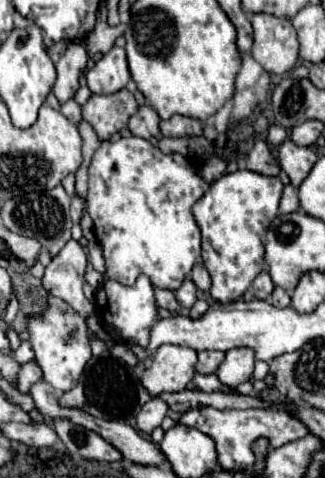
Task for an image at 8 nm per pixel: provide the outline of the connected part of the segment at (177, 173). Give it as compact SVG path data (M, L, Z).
M131 135L131 137L127 137L127 139L121 137L121 139L117 139L117 141L103 141L101 147L95 151L95 155L93 155L93 159L91 159L91 165L89 165L89 193L87 193L87 199L85 199L85 201L87 201L87 211L89 211L89 215L91 215L91 219L93 219L93 225L95 225L95 237L97 237L97 241L99 241L101 249L103 249L105 277L107 277L107 279L113 279L113 281L117 281L117 283L121 283L121 285L133 285L135 279L137 279L137 275L143 273L143 275L147 275L147 277L151 279L153 287L175 291L175 289L183 283L183 279L191 273L191 267L193 267L195 259L201 255L201 233L199 233L199 227L197 227L197 223L195 223L195 219L193 219L193 215L191 215L191 207L193 207L193 203L195 203L199 197L203 197L205 191L209 191L209 183L199 175L195 163L193 163L191 159L183 157L181 153L163 153L163 151L161 151L157 145L153 145L151 141L141 139L141 137L135 137L135 135Z

